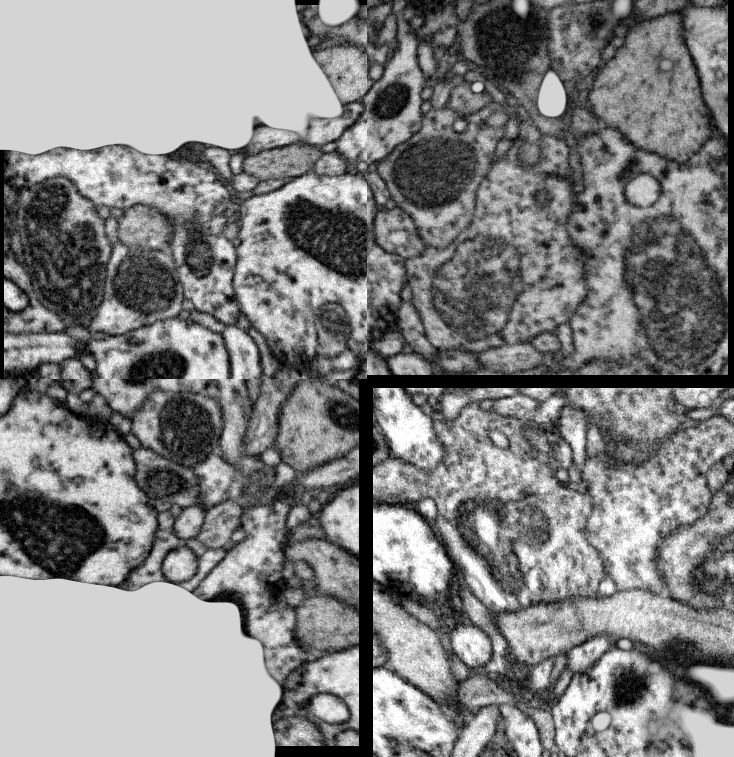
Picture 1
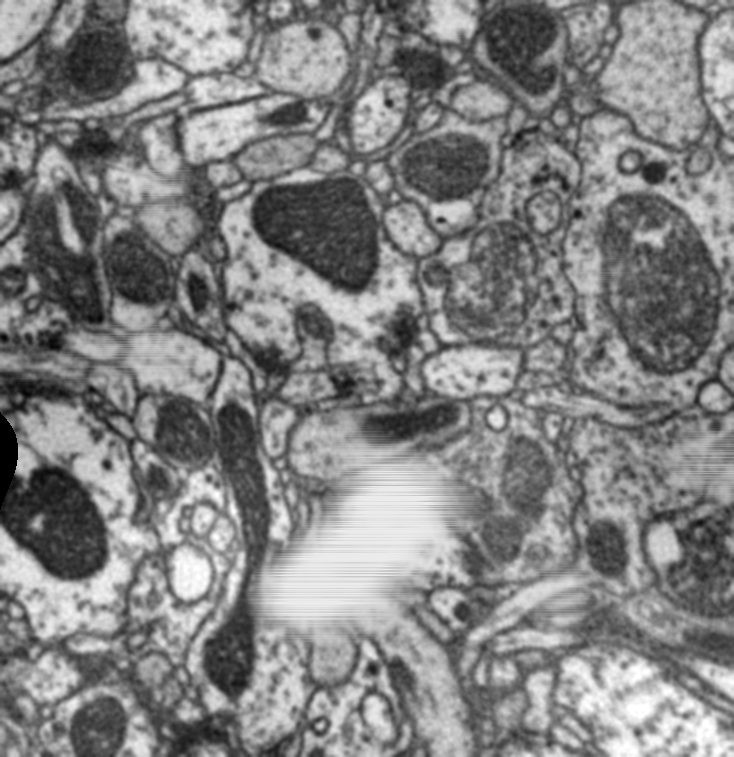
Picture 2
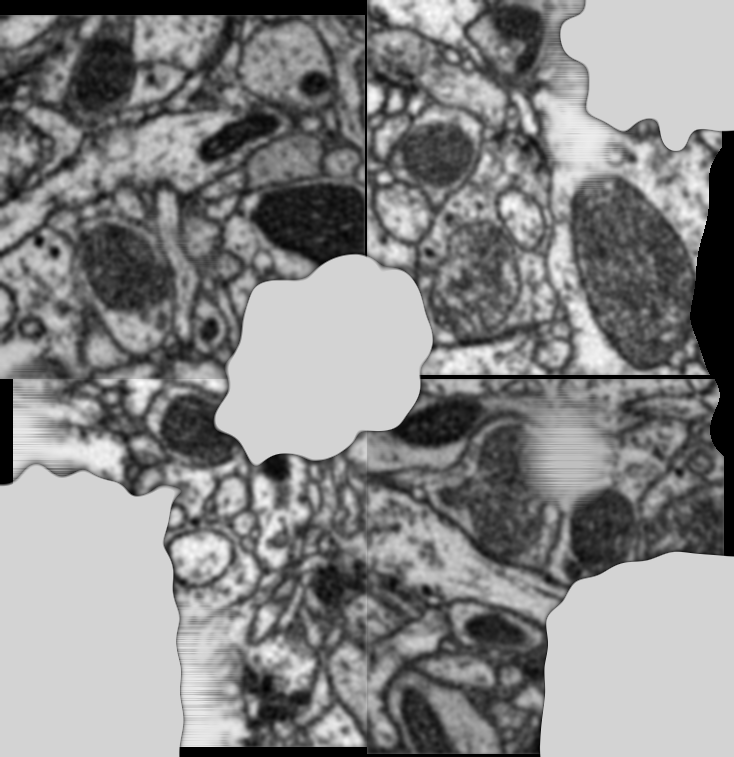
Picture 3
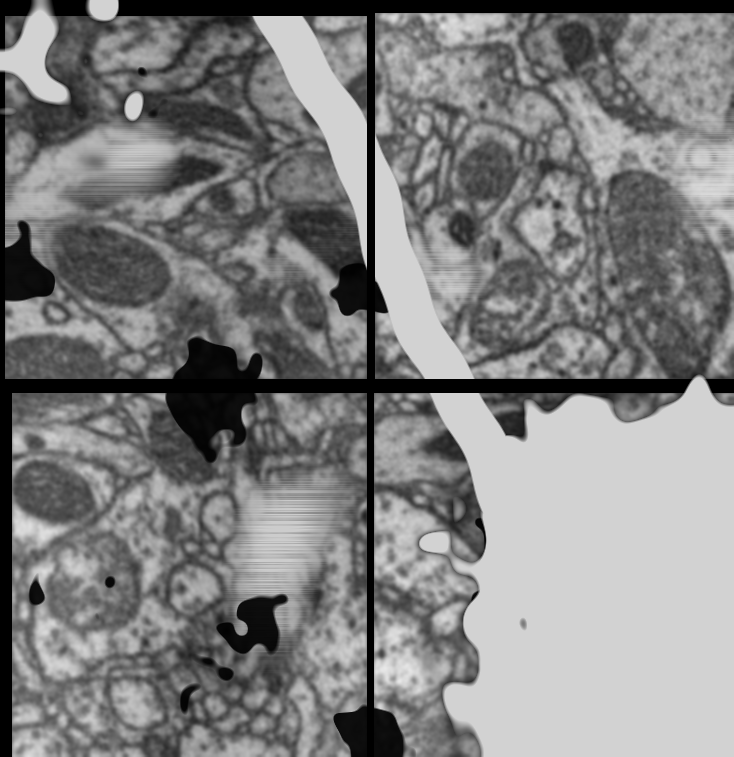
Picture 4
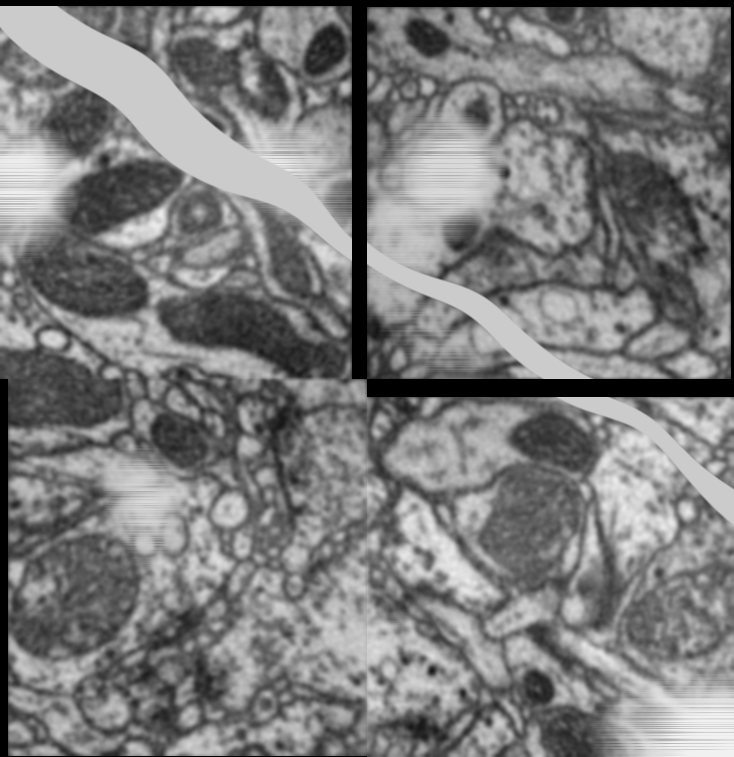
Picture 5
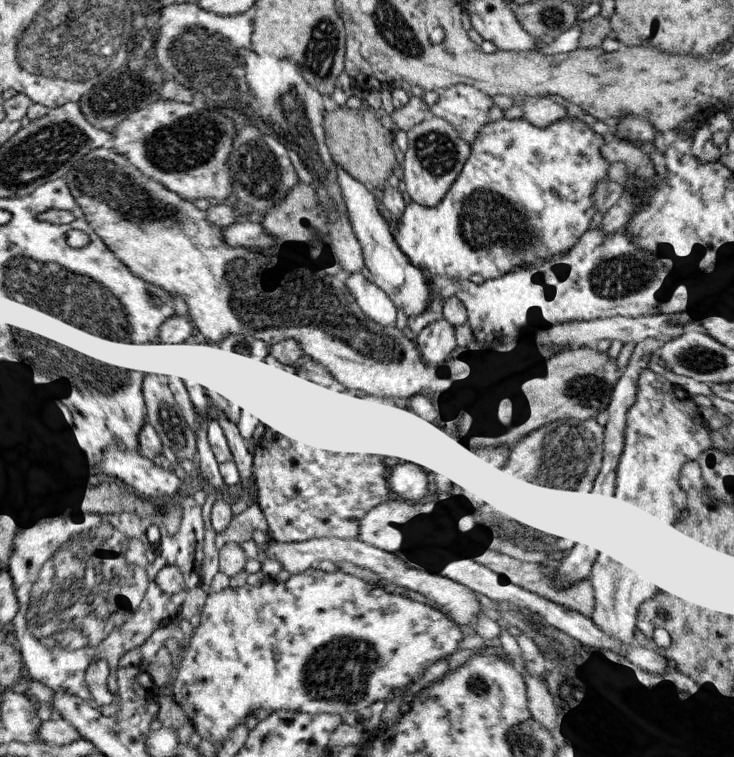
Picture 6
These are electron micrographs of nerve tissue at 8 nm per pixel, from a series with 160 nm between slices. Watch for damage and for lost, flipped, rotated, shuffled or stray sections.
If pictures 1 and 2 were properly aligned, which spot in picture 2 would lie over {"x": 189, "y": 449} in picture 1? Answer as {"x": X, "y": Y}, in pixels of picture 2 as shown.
{"x": 187, "y": 453}

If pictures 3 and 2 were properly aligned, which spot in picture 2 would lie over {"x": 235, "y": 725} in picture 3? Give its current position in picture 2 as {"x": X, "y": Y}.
{"x": 231, "y": 753}

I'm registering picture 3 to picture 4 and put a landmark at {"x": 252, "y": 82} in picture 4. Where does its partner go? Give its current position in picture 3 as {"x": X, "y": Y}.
{"x": 236, "y": 63}

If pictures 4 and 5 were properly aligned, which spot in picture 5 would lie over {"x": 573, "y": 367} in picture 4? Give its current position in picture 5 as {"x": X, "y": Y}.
{"x": 563, "y": 338}

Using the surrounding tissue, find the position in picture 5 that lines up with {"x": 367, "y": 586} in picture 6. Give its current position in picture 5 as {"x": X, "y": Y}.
{"x": 389, "y": 596}

